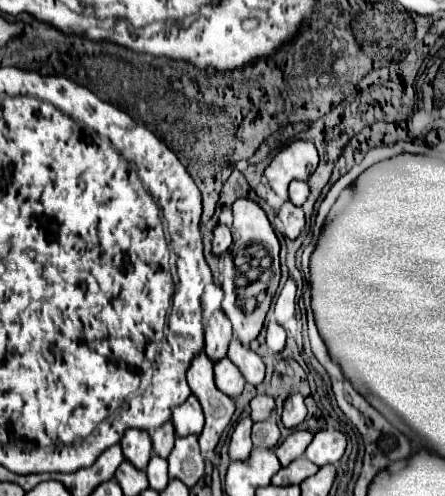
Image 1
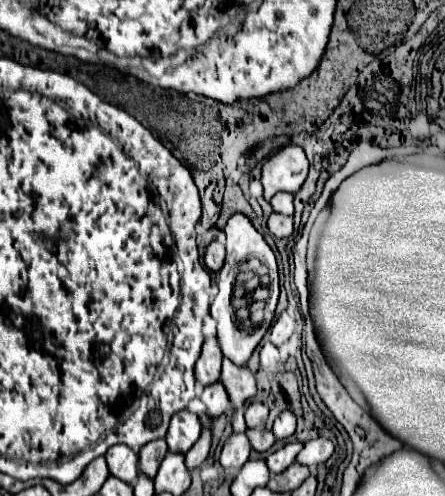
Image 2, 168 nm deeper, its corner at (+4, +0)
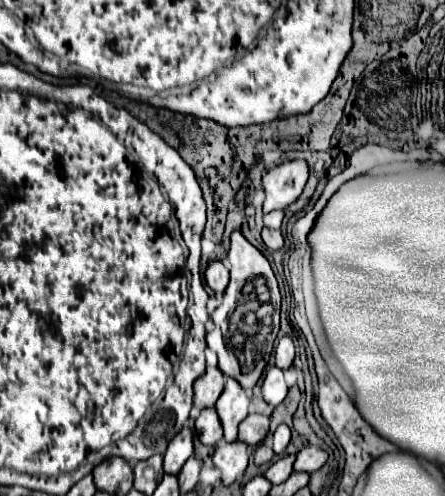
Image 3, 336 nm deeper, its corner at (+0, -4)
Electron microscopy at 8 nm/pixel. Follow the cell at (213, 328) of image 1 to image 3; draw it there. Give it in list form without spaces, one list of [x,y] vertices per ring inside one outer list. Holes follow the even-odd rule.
[[[208,368],[206,374],[200,376],[200,380],[196,380],[194,384],[194,406],[200,410],[212,408],[220,398],[222,388],[224,388],[224,374],[218,368]]]

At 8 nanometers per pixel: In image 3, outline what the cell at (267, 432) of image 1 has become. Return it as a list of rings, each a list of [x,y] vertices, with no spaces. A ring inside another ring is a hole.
[[[260,444],[256,448],[256,452],[254,452],[254,464],[256,466],[262,466],[262,464],[270,462],[272,458],[274,458],[274,452],[272,452],[272,448],[268,444]]]

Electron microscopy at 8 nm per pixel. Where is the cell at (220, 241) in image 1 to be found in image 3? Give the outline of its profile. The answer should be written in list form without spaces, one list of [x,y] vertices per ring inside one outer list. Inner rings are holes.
[[[212,262],[206,272],[204,272],[204,278],[206,278],[206,284],[216,292],[216,294],[222,294],[228,286],[228,270],[224,268],[222,262]]]

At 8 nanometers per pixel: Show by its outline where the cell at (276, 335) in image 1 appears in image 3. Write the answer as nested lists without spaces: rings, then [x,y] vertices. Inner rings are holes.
[[[270,366],[266,370],[264,382],[262,382],[264,402],[274,408],[286,398],[286,392],[288,392],[288,386],[286,386],[286,380],[284,380],[284,372],[280,372],[276,366]]]

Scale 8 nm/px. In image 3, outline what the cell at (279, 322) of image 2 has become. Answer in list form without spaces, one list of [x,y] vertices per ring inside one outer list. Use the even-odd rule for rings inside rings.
[[[284,336],[278,340],[278,346],[274,350],[274,360],[280,370],[288,370],[294,360],[294,342],[290,336]]]

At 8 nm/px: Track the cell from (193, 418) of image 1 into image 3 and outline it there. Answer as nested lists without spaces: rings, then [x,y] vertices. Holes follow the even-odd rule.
[[[186,426],[178,432],[178,436],[168,444],[168,450],[164,454],[164,472],[166,474],[178,474],[184,462],[194,454],[194,436],[192,430]]]

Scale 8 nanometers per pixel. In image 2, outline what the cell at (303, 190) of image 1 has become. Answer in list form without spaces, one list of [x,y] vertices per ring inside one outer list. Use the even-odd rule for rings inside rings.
[[[278,192],[272,200],[270,200],[274,212],[280,212],[280,214],[294,214],[294,194],[290,192]]]

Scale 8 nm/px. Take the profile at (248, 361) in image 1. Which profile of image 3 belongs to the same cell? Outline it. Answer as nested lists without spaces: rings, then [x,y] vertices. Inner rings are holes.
[[[226,380],[224,392],[216,402],[216,414],[220,418],[224,440],[234,442],[238,436],[238,424],[248,416],[250,398],[244,388],[236,384],[236,380]]]

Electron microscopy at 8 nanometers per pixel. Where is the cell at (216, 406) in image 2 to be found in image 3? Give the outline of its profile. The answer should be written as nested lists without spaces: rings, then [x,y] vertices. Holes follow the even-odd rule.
[[[214,408],[200,412],[196,420],[196,436],[204,446],[216,446],[220,436],[220,418],[216,416]]]

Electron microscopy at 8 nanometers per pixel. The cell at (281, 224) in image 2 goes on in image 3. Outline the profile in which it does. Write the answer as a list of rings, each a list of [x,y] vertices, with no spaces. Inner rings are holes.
[[[264,228],[262,230],[262,240],[264,240],[266,248],[270,248],[270,250],[280,250],[284,246],[284,238],[282,238],[280,230],[272,232],[270,228]]]

